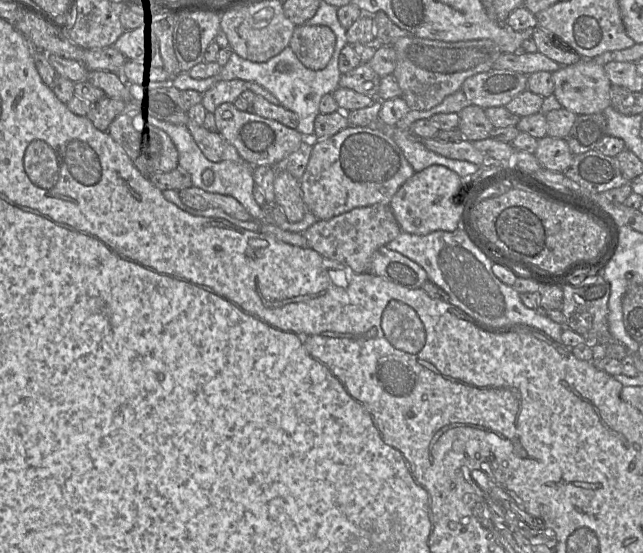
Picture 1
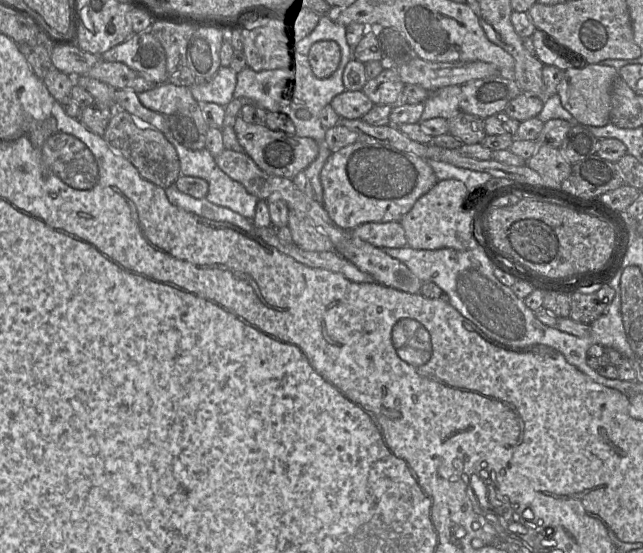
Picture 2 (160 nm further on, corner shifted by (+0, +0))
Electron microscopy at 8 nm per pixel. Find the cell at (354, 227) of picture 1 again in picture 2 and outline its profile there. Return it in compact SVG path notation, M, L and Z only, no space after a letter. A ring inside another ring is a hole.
M400 221L368 222L355 227L351 233L378 248L401 248L408 245Z

